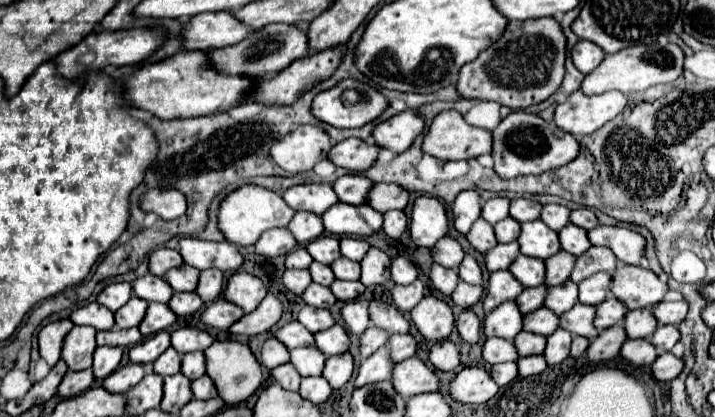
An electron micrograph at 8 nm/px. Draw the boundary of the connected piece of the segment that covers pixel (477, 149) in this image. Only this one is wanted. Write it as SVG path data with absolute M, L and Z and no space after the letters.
M456 110L440 112L422 144L426 154L440 160L468 160L490 154L492 140L486 128L466 124L464 116Z

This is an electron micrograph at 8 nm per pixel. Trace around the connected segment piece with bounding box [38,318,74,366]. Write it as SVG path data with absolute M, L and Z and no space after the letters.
M58 320L58 322L50 322L48 326L44 326L38 334L38 346L40 346L40 356L54 366L60 360L60 348L64 344L66 334L72 330L72 322L66 320Z

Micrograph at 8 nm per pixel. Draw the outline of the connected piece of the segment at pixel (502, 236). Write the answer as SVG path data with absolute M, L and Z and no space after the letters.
M508 216L506 220L500 220L500 222L494 226L494 232L496 232L498 242L512 242L512 240L518 240L520 224L518 224L518 220L514 220L512 216Z

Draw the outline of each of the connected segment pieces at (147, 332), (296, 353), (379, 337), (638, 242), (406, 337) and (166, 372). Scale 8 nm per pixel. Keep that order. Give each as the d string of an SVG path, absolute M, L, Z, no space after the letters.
M148 304L148 312L142 320L142 324L138 326L142 336L152 336L168 326L172 326L176 322L176 314L170 312L168 304Z
M294 348L290 350L290 362L296 366L300 376L320 376L326 364L326 356L318 348Z
M366 328L366 332L360 336L360 356L368 358L374 354L380 346L384 346L388 340L388 332L382 332L382 328Z
M596 226L588 232L588 236L594 246L610 248L616 254L616 258L626 264L638 266L644 256L646 238L640 232L630 230L626 226Z
M392 334L388 344L390 344L390 352L392 352L394 362L402 362L402 360L414 356L418 350L418 342L412 334Z
M168 348L156 362L154 362L154 372L160 376L170 376L180 372L182 366L182 354L178 354L174 348Z

